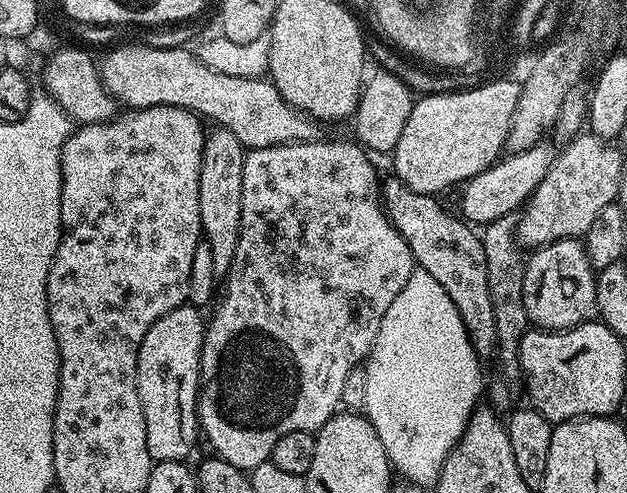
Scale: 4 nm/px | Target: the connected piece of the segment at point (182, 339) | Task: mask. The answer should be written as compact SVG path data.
M188 303L161 315L139 345L137 355L137 387L145 415L145 443L152 462L182 461L195 449L201 430L197 410L199 407L199 360L203 350L205 317Z

